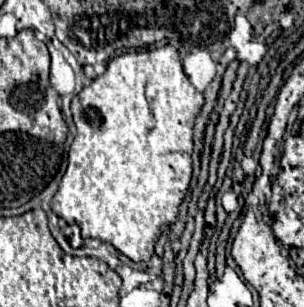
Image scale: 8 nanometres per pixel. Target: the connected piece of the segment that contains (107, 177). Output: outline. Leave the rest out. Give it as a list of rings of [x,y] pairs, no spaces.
[[[166,44],[162,48],[156,48],[156,50],[142,48],[138,52],[128,52],[128,54],[122,54],[118,58],[114,58],[112,62],[108,62],[106,72],[102,76],[94,78],[92,84],[84,86],[82,92],[72,98],[72,106],[70,108],[72,108],[72,118],[74,118],[78,134],[76,134],[72,146],[70,146],[68,170],[62,176],[62,182],[60,182],[60,188],[58,188],[56,196],[52,198],[52,204],[50,204],[52,212],[58,214],[60,218],[64,218],[68,224],[80,226],[82,238],[98,238],[102,242],[108,242],[118,252],[122,252],[124,256],[128,256],[134,262],[150,260],[150,256],[154,254],[154,244],[156,244],[156,240],[160,236],[160,226],[162,224],[170,224],[170,222],[176,220],[176,212],[178,212],[178,208],[189,190],[192,178],[192,160],[190,160],[190,154],[192,154],[192,128],[194,128],[194,120],[196,120],[202,104],[204,104],[204,96],[198,90],[194,90],[194,86],[186,78],[184,70],[182,70],[180,54],[170,44]]]

